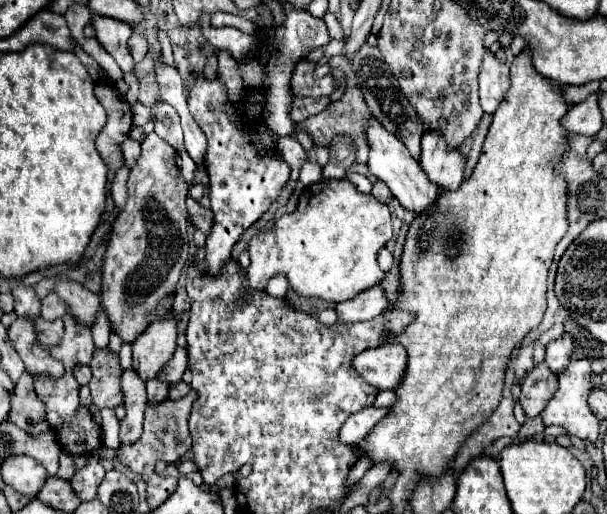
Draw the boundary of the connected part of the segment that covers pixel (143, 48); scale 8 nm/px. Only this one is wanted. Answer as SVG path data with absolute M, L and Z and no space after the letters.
M132 32L130 40L128 40L128 50L130 50L130 54L132 54L134 62L140 62L140 60L146 56L146 52L148 52L146 38L144 38L144 36L140 36L140 34L136 34L136 32Z

